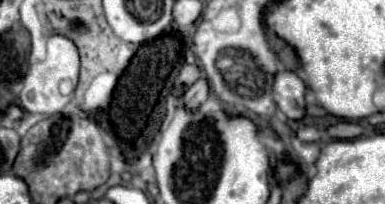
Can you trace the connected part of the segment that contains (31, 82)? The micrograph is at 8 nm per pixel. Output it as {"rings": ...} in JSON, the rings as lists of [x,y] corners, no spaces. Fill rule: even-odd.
{"rings":[[[52,35],[48,39],[46,59],[32,65],[28,75],[24,77],[24,89],[20,95],[22,107],[28,113],[38,113],[38,115],[58,113],[64,105],[72,101],[72,93],[78,83],[78,71],[80,71],[80,55],[78,55],[76,45],[64,35]]]}

